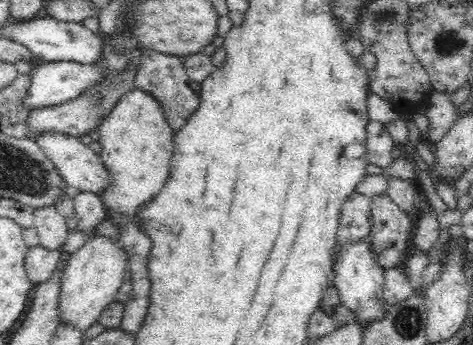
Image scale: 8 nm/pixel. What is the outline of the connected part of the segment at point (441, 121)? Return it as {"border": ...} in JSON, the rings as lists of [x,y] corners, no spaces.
{"border":[[[436,89],[431,90],[430,108],[425,113],[428,117],[428,132],[423,135],[426,142],[433,147],[456,123],[457,107],[449,100],[449,96]]]}

